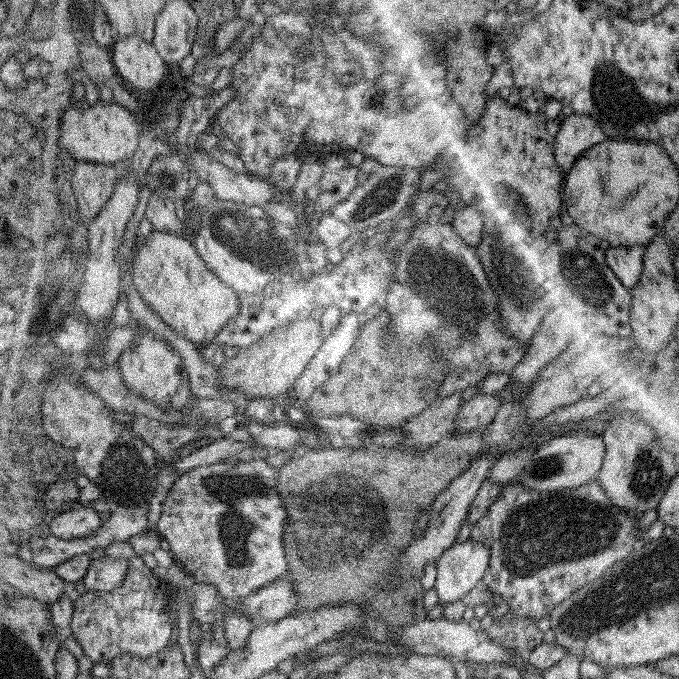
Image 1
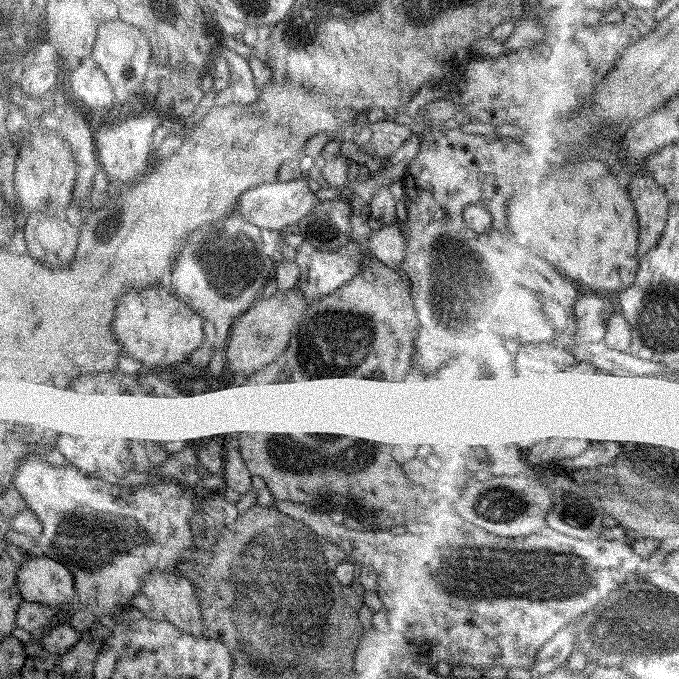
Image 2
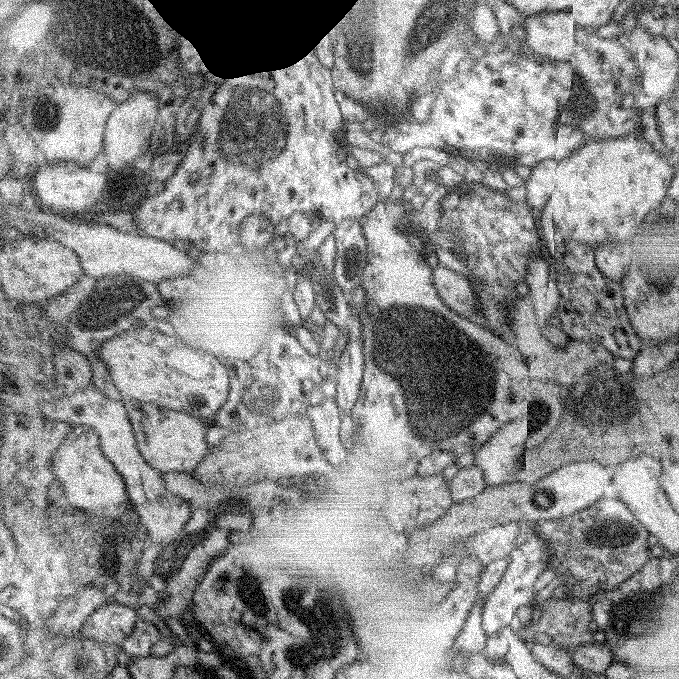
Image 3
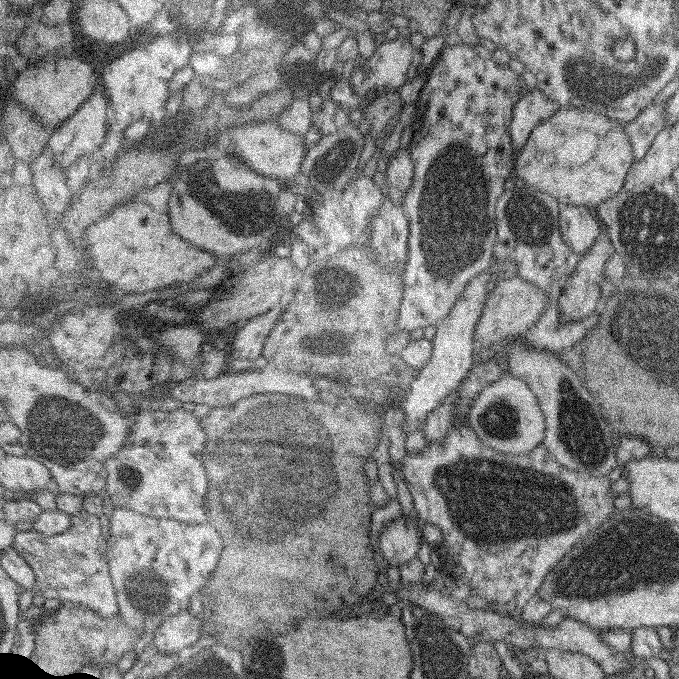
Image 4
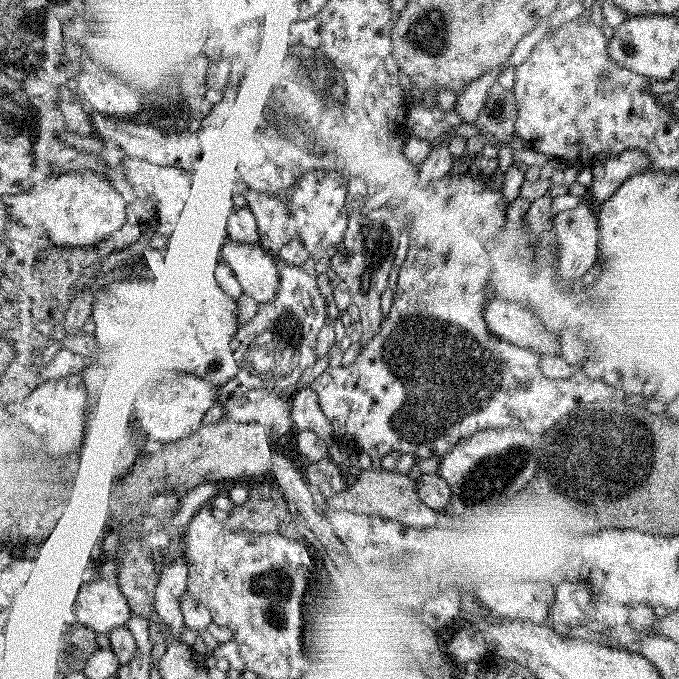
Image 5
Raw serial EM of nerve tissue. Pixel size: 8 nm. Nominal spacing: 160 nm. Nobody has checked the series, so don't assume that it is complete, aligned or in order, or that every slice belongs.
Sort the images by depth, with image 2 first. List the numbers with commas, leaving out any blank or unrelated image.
2, 4, 1, 3, 5

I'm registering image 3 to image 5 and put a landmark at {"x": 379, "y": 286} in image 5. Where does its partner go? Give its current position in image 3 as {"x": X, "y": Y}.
{"x": 338, "y": 295}

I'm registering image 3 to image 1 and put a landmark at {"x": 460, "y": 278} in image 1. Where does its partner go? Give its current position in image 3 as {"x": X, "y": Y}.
{"x": 438, "y": 334}

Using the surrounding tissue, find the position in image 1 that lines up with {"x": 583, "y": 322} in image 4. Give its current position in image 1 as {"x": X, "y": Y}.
{"x": 646, "y": 360}

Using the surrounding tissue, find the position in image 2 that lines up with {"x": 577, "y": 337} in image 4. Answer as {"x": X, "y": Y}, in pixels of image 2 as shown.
{"x": 578, "y": 458}

